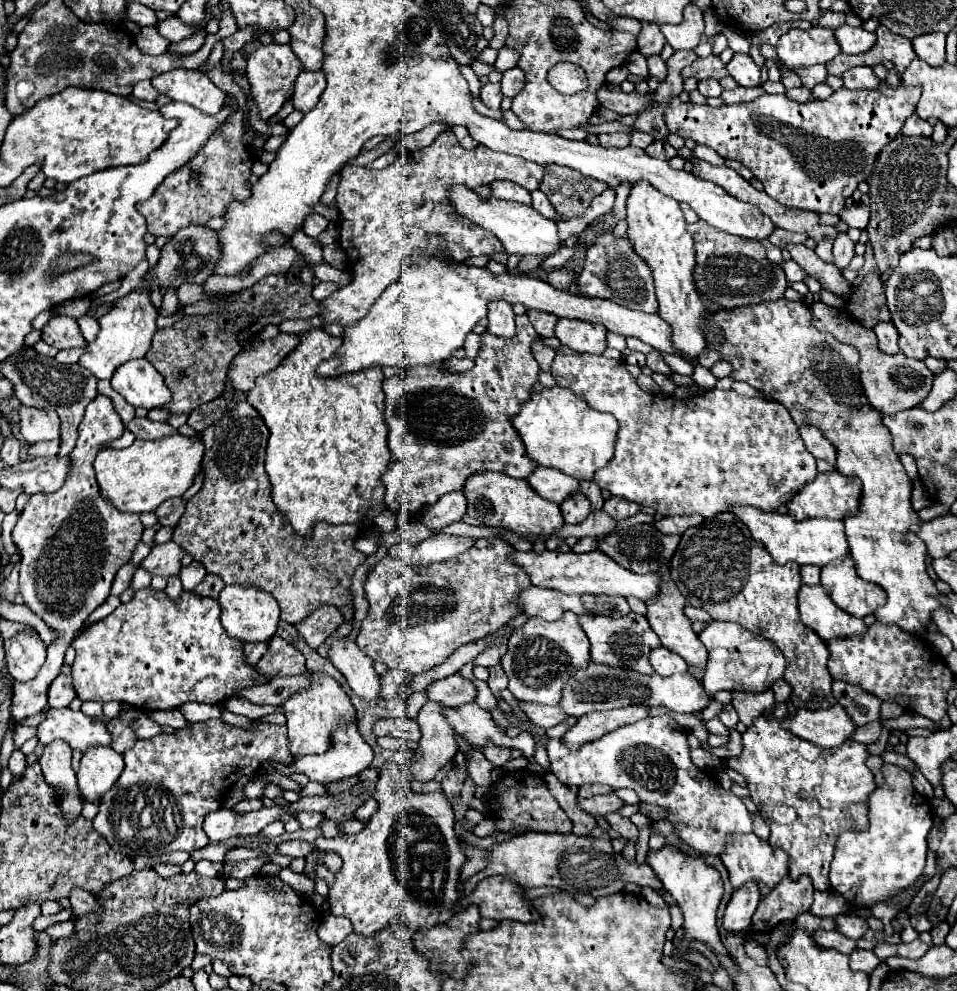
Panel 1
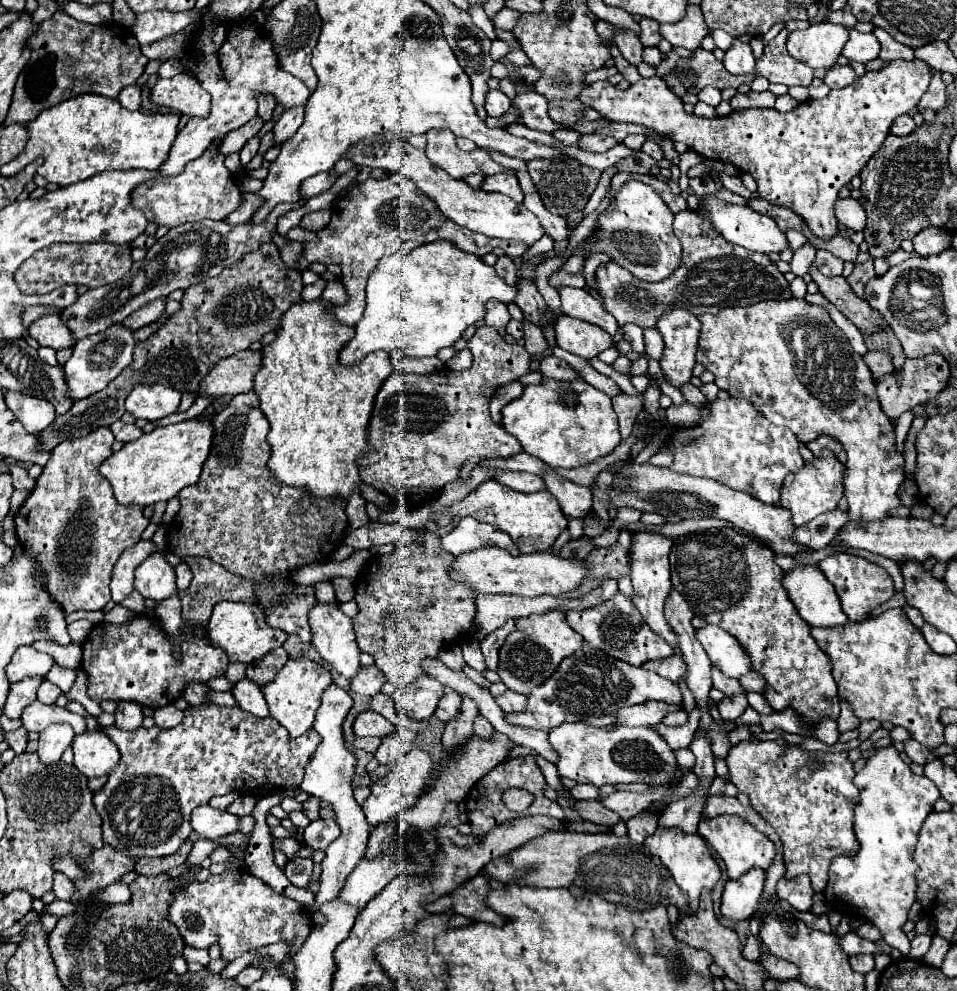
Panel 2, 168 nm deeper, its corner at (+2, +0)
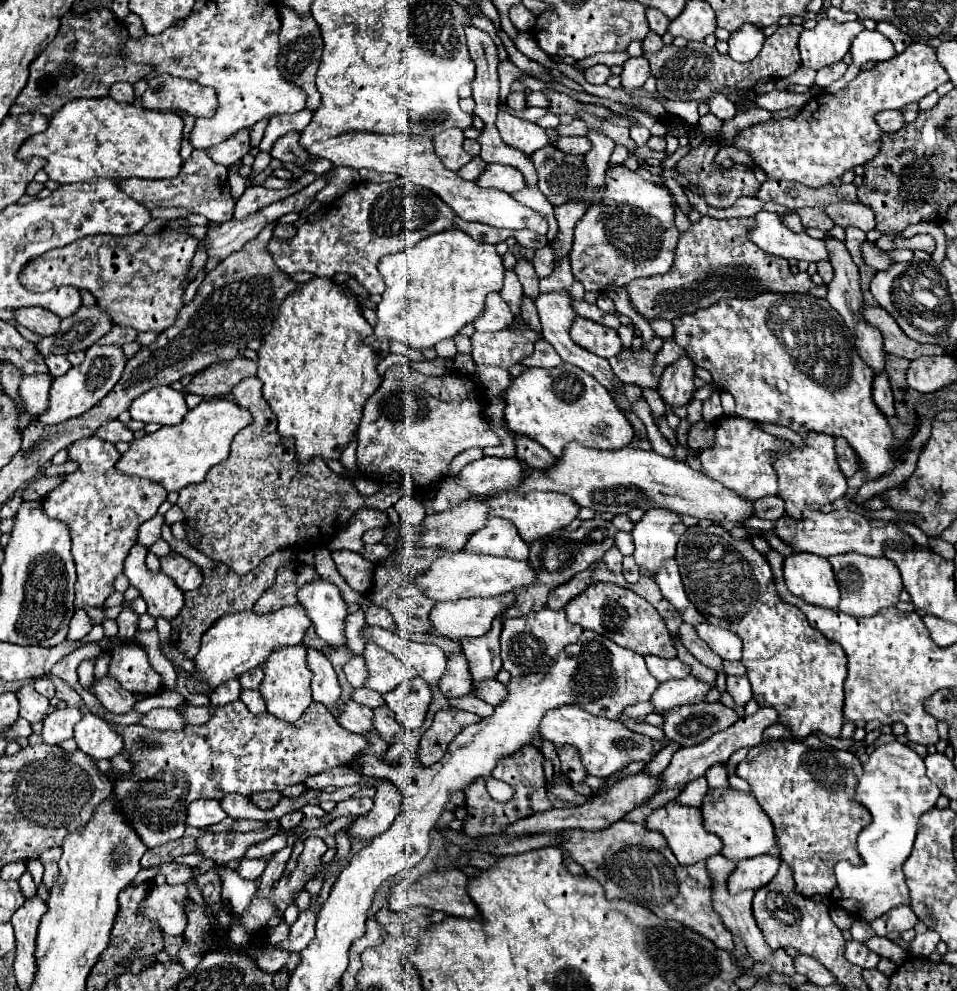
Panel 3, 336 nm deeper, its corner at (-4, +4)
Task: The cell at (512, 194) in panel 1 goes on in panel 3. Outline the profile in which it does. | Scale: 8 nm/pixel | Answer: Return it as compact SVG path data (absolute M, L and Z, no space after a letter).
M488 165L476 183L480 187L494 187L494 189L502 189L506 193L516 193L526 187L522 173L516 171L514 167L506 167L506 165Z

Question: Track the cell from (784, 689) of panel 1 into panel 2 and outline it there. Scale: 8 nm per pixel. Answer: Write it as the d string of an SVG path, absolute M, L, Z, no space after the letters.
M750 671L750 673L742 675L738 681L740 681L740 687L742 687L744 691L764 693L764 685L766 685L766 681L764 681L764 677L762 677L760 673L756 673L756 671Z

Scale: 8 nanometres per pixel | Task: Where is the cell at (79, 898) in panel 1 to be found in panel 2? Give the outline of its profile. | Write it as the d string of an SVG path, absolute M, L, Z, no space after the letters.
M54 873L54 885L52 885L52 893L54 893L54 897L56 899L64 899L64 901L68 901L70 899L70 895L74 893L74 885L72 885L72 881L64 875L64 873Z

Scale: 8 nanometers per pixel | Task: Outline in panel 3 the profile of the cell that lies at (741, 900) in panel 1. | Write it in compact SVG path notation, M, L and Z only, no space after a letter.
M760 855L760 857L740 861L728 877L730 895L738 895L748 889L756 891L764 887L776 875L778 865L780 865L780 859L772 855Z

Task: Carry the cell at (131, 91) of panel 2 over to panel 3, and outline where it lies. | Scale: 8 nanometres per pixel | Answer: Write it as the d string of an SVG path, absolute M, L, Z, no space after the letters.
M116 83L110 89L110 97L120 101L120 103L134 103L134 87L130 83Z

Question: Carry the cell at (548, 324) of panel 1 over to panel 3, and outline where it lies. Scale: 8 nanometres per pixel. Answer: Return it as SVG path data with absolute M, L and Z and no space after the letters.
M520 259L520 261L516 263L514 271L518 273L518 279L520 279L522 287L524 287L524 297L536 299L536 297L540 295L540 289L538 289L538 275L536 275L532 263Z

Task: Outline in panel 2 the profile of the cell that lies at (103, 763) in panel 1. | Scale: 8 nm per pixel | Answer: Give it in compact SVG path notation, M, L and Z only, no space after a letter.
M102 729L76 735L72 741L72 749L74 749L74 765L86 777L108 775L120 759L118 747L106 733L102 733Z

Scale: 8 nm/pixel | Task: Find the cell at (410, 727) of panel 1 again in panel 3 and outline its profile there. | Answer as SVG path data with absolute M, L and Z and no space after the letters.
M348 701L340 707L338 723L352 733L366 733L374 729L372 719L374 719L374 711L370 707L360 705L356 701Z

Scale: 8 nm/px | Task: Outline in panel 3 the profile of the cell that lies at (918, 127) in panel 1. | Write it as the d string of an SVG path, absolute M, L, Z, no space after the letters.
M882 111L880 115L876 115L876 121L878 121L878 125L882 127L884 133L900 131L906 125L906 121L902 117L902 111Z

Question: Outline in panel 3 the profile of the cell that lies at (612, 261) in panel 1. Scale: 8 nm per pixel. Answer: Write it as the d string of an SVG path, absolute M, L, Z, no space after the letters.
M700 217L688 231L680 233L674 265L666 275L634 279L624 285L632 305L642 317L652 319L678 319L686 313L694 313L700 307L710 307L720 299L754 299L760 293L810 293L814 297L826 297L826 285L816 285L808 273L792 275L788 261L760 251L746 239L746 231L752 227L752 217L714 219Z

